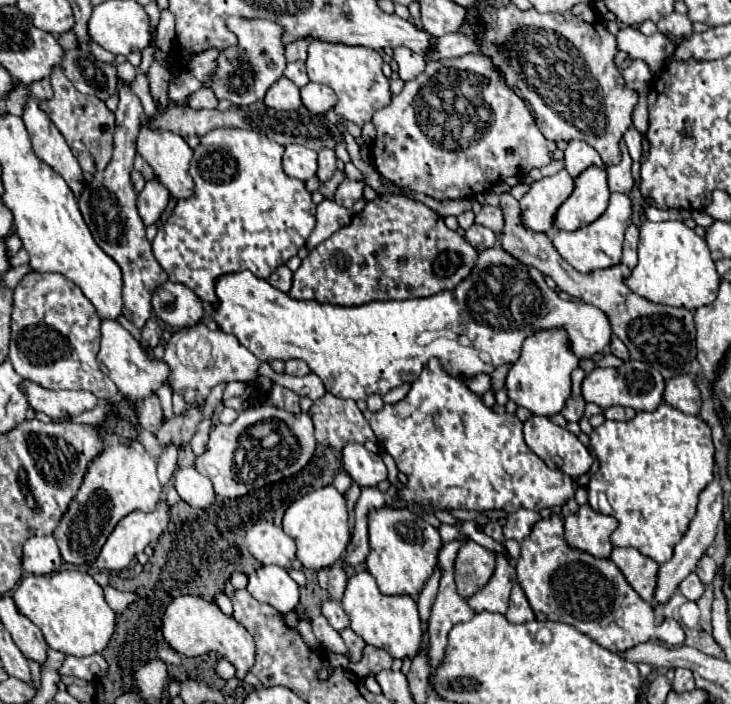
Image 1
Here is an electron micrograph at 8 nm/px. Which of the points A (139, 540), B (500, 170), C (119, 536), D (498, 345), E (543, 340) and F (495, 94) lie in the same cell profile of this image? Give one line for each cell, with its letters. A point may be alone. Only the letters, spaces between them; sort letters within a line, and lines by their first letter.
A C
B F
D
E

